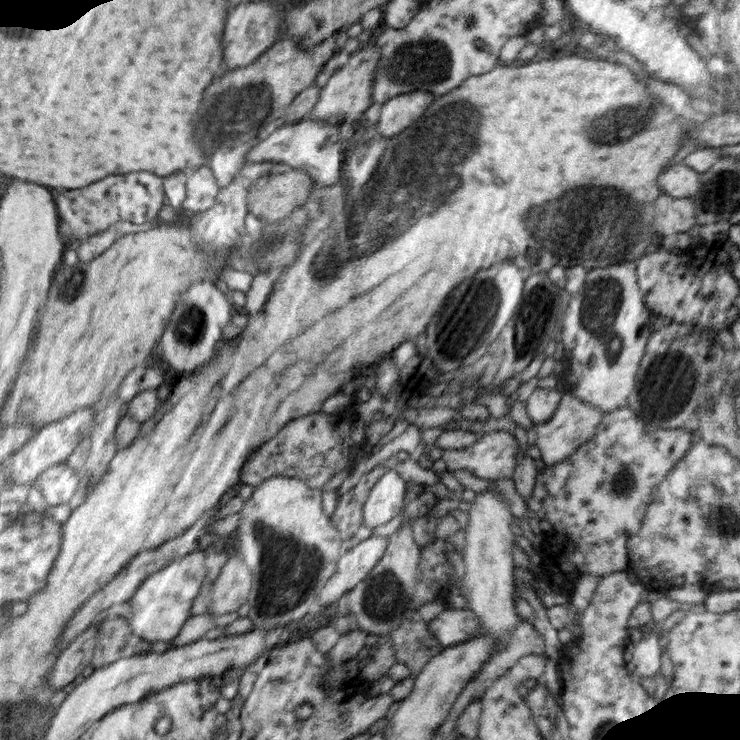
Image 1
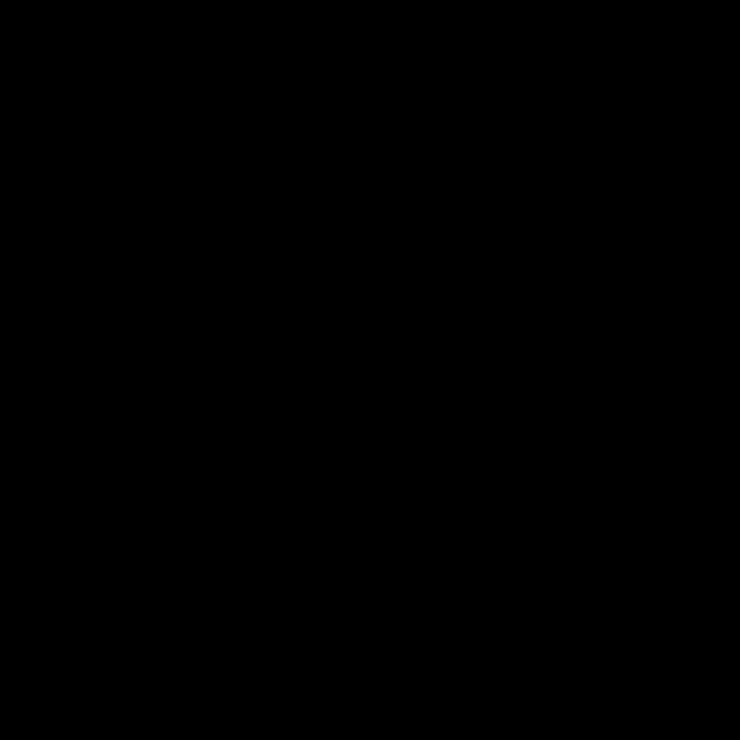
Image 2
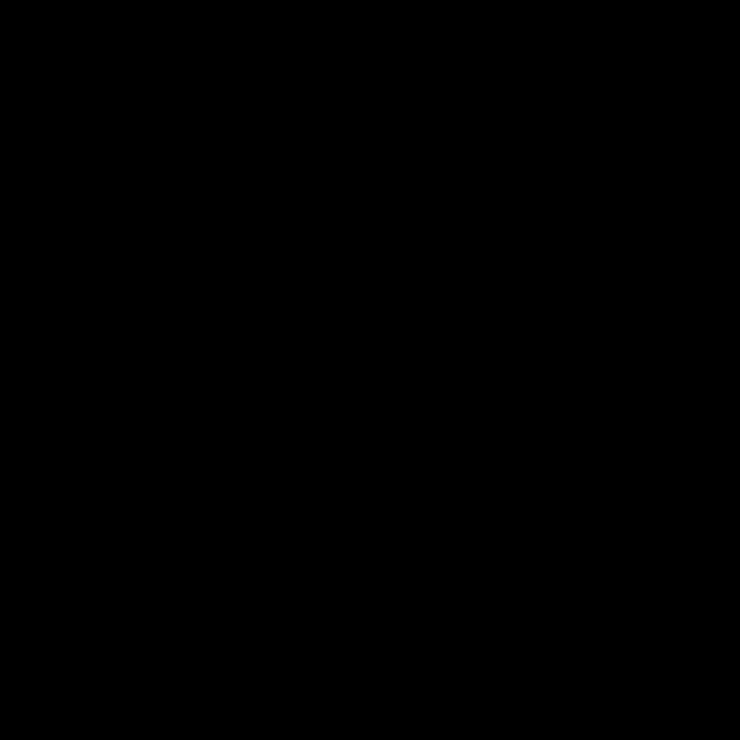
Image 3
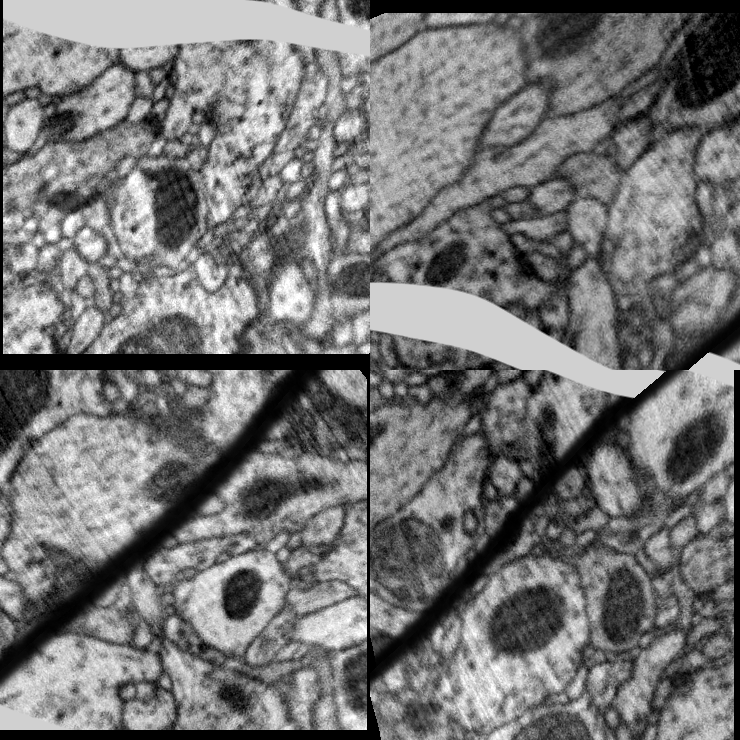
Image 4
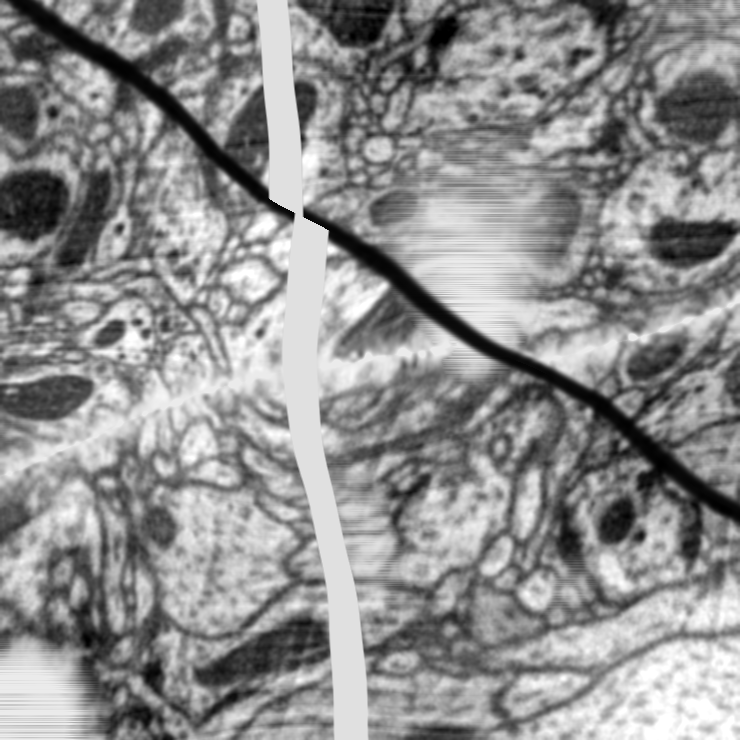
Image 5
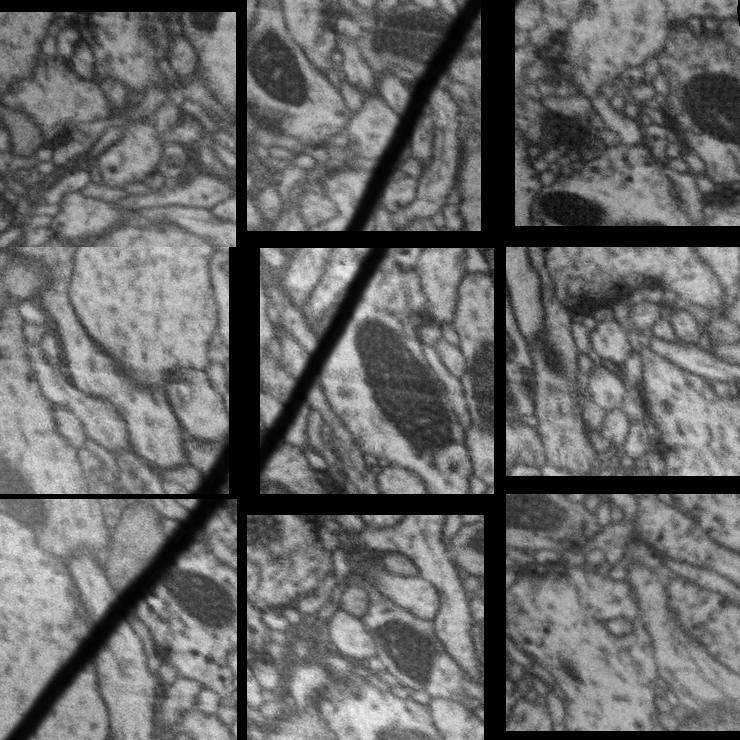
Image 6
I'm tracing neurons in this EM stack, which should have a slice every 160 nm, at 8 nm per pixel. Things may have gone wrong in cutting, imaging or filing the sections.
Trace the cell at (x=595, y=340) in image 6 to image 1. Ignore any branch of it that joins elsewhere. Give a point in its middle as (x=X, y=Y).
(x=455, y=626)

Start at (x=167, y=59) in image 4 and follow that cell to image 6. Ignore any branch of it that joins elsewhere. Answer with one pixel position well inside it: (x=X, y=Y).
(x=441, y=268)

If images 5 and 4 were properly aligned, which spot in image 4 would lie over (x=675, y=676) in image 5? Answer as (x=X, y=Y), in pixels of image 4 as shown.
(x=376, y=200)

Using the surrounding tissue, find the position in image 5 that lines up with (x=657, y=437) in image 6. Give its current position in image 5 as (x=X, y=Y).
(x=473, y=127)

